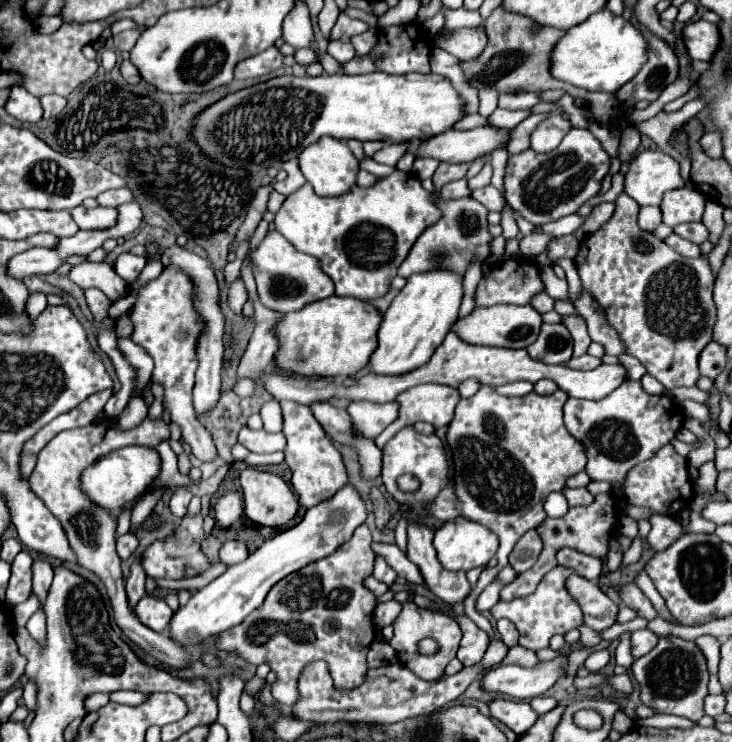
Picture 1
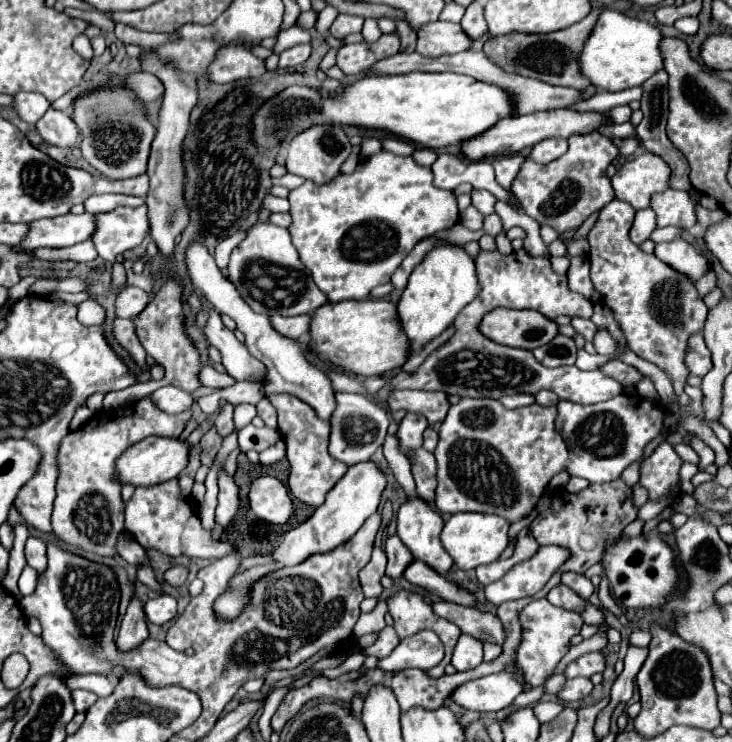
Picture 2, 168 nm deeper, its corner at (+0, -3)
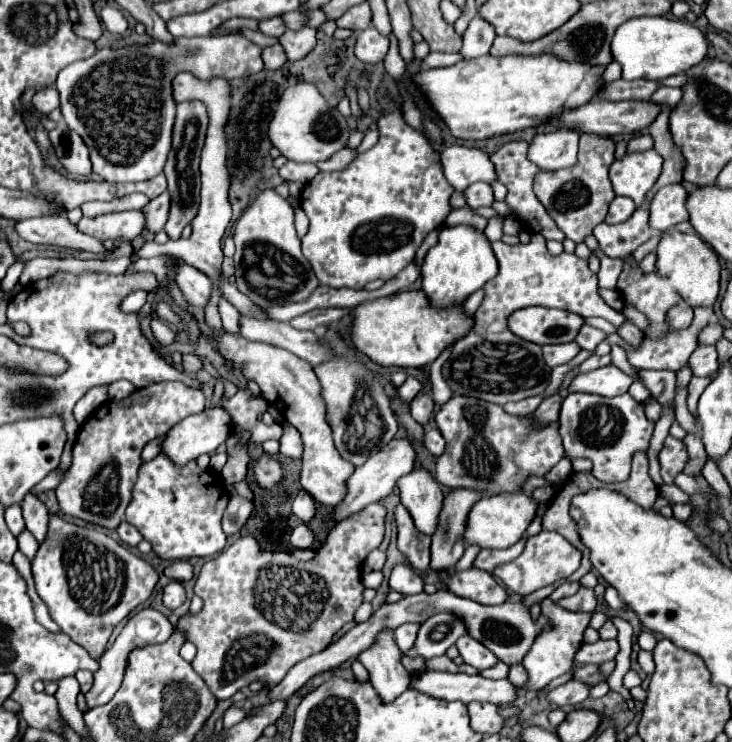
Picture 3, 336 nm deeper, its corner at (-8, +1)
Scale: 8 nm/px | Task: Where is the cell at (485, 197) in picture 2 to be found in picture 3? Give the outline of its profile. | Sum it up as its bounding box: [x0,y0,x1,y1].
[464,183,494,209]

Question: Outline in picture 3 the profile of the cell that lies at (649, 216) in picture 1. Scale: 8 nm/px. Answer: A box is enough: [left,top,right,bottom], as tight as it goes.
[594,207,652,257]

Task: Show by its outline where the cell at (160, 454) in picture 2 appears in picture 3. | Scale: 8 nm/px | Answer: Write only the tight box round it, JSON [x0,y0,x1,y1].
[164,407,232,465]

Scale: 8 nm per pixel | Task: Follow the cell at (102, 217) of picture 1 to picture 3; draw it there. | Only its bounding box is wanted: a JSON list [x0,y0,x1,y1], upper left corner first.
[142,191,170,233]

